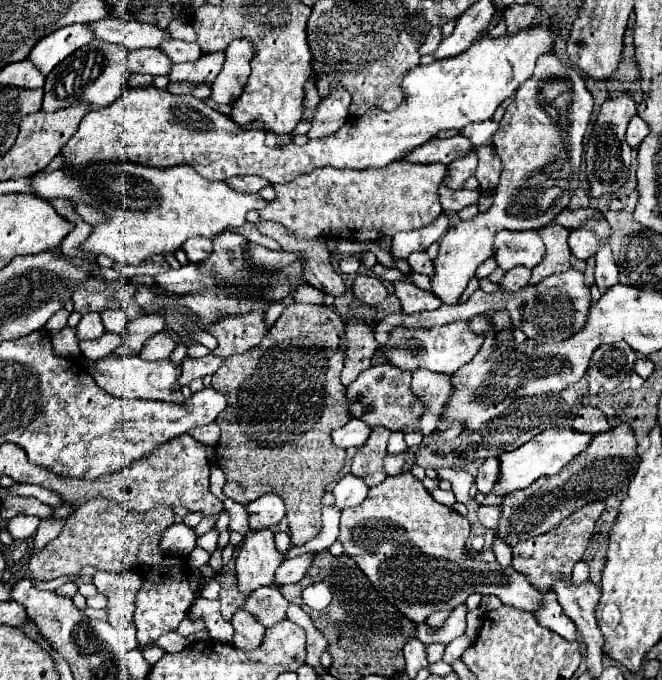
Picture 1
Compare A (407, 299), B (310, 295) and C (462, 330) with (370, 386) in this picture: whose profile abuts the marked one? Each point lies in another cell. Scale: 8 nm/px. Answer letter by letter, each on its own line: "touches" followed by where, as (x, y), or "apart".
A: apart
B: apart
C: touches (399, 367)

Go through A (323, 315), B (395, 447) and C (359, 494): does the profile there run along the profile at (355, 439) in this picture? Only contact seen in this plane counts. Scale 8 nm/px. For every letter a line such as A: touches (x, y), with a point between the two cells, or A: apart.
A: touches (334, 430)
B: apart
C: apart

